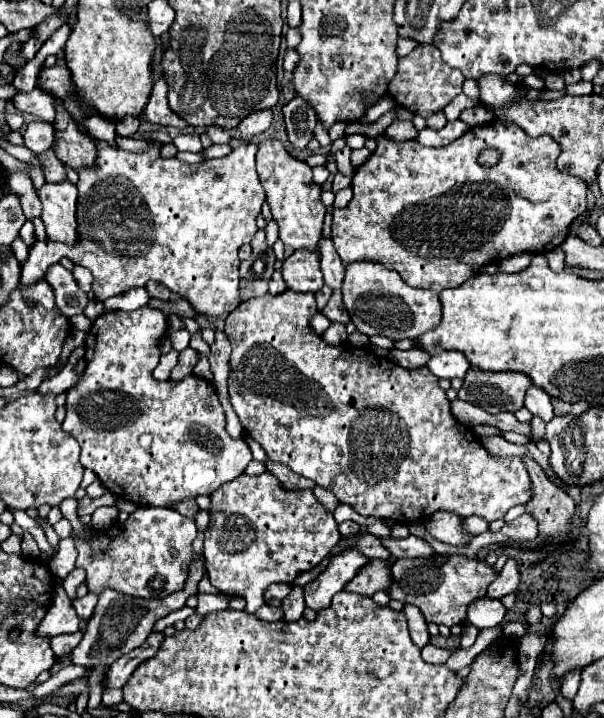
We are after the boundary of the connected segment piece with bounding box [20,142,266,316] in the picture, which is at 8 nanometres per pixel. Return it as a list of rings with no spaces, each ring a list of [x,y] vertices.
[[[98,142],[98,160],[90,170],[78,172],[78,228],[82,244],[66,248],[58,242],[36,242],[30,258],[22,266],[20,286],[32,286],[44,278],[46,270],[68,256],[72,262],[86,266],[94,276],[96,300],[122,294],[134,286],[146,286],[148,280],[168,286],[172,292],[190,300],[190,304],[206,316],[232,312],[240,304],[238,248],[248,244],[258,226],[256,216],[264,202],[264,188],[256,172],[258,144],[248,142],[236,146],[228,156],[186,164],[176,158],[160,158],[160,144],[144,154],[126,152]]]

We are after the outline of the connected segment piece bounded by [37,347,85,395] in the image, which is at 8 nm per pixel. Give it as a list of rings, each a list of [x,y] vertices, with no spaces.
[[[78,347],[71,353],[68,363],[56,376],[46,379],[37,389],[42,395],[64,393],[78,382],[78,376],[74,372],[78,360],[82,360],[85,355],[85,347]]]

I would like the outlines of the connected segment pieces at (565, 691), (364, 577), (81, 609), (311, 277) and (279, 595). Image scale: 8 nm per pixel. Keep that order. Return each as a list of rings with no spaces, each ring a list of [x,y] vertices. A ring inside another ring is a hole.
[[[576,670],[569,672],[563,679],[561,685],[561,693],[564,698],[572,701],[577,694],[581,680],[581,671]]]
[[[370,560],[368,564],[362,566],[362,570],[358,572],[358,576],[354,576],[354,580],[350,580],[350,584],[346,584],[344,590],[348,592],[356,592],[356,594],[364,594],[364,596],[372,596],[378,590],[386,590],[392,586],[392,578],[390,578],[390,560]]]
[[[88,593],[84,598],[74,598],[74,600],[72,600],[72,608],[76,610],[76,614],[78,614],[80,618],[86,620],[86,618],[92,616],[92,610],[94,610],[97,602],[98,598],[96,598],[96,596],[90,596],[90,593]]]
[[[296,250],[290,258],[284,260],[282,276],[288,288],[294,292],[316,292],[324,286],[318,252]]]
[[[274,583],[270,585],[264,593],[265,603],[268,603],[272,599],[282,601],[290,593],[291,589],[292,586],[290,587],[287,584]]]

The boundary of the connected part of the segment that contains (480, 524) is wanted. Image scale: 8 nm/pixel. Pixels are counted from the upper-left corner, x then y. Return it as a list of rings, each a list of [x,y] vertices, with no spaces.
[[[468,516],[468,518],[464,518],[462,522],[464,522],[466,534],[470,534],[470,536],[476,536],[478,532],[488,530],[488,522],[486,522],[484,518],[480,518],[480,516]]]

